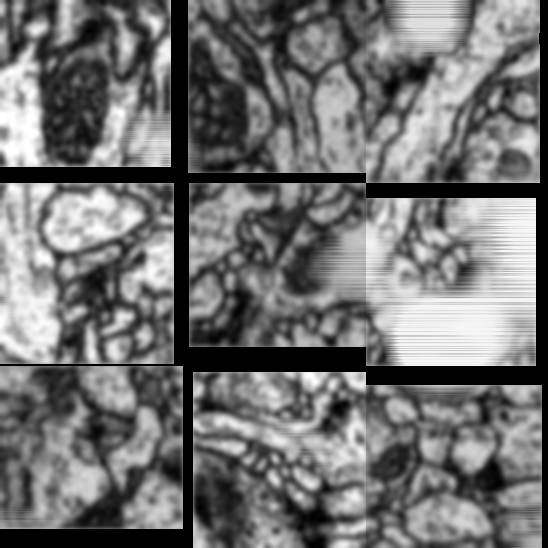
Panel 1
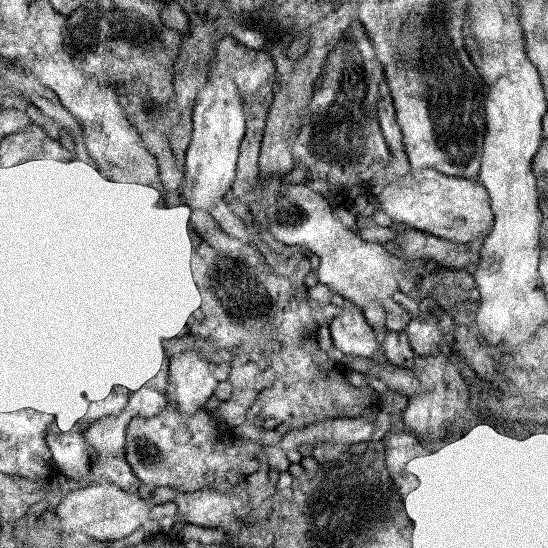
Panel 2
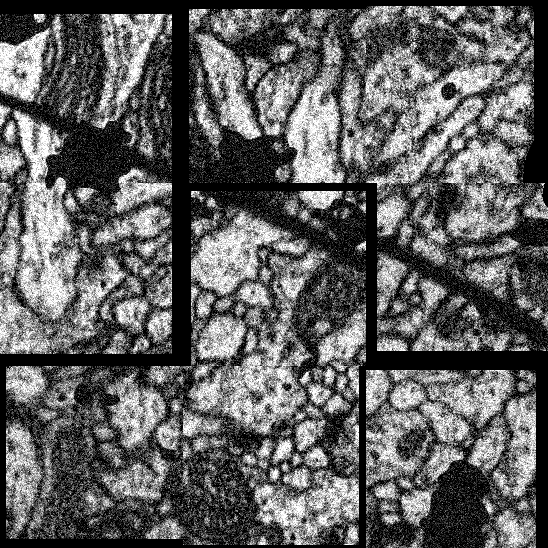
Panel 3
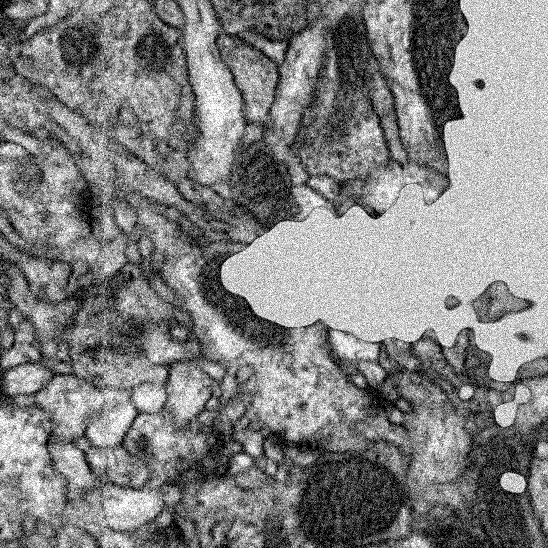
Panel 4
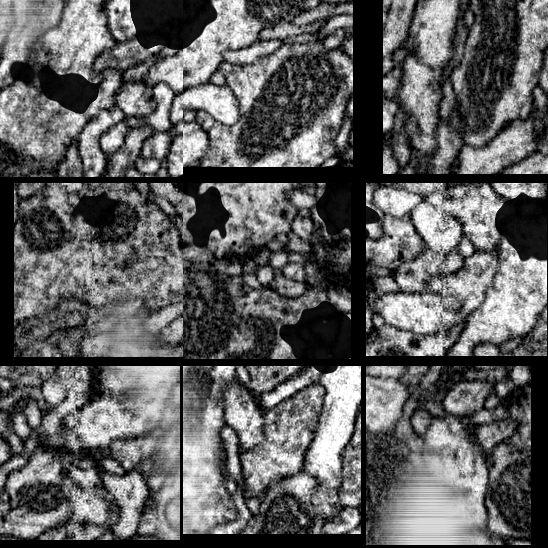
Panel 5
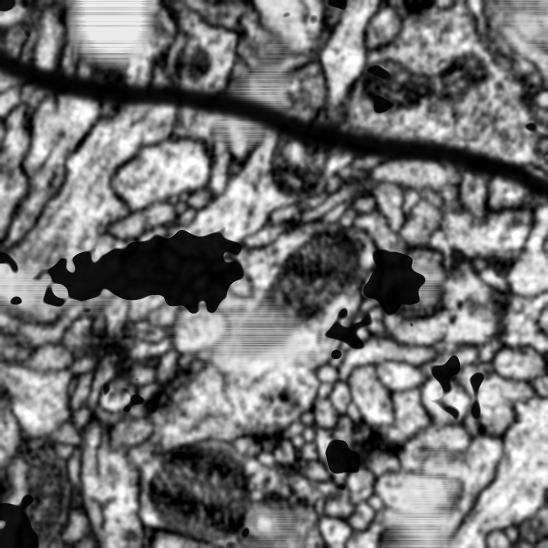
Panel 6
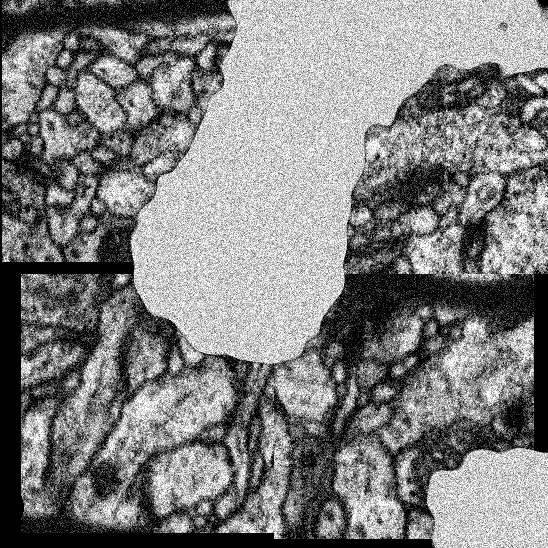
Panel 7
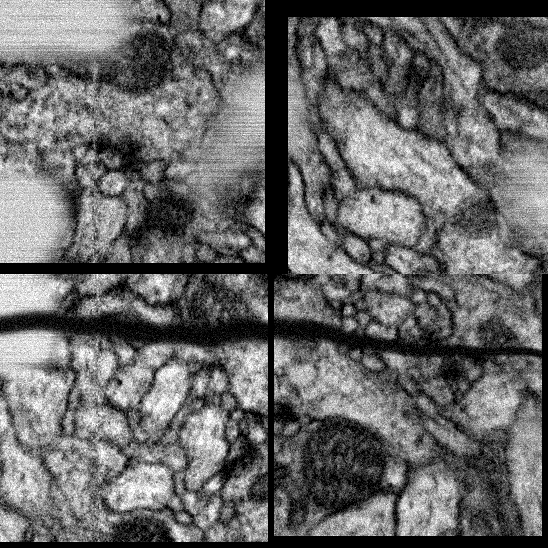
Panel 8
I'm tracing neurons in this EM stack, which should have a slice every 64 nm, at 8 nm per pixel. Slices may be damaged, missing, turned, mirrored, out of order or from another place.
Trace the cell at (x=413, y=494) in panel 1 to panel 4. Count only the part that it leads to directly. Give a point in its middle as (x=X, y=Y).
(x=113, y=463)

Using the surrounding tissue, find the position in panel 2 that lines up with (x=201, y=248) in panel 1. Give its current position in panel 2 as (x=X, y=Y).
(x=354, y=280)

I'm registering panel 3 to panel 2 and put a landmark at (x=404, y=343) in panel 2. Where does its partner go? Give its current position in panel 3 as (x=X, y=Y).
(x=153, y=323)

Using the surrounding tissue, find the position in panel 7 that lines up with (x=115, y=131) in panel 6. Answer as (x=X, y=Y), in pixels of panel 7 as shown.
(x=129, y=441)

